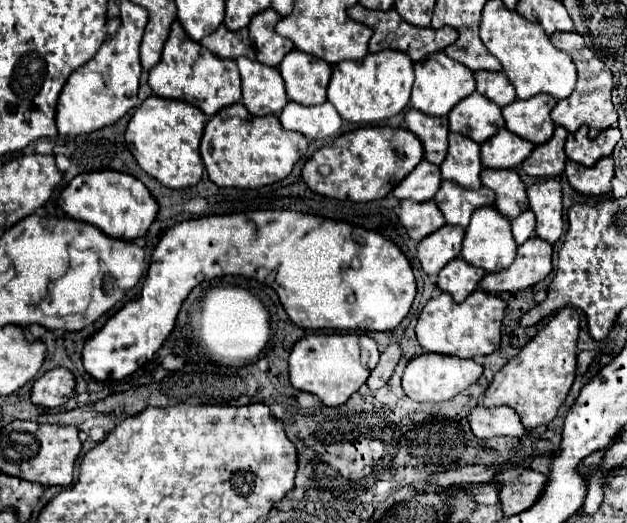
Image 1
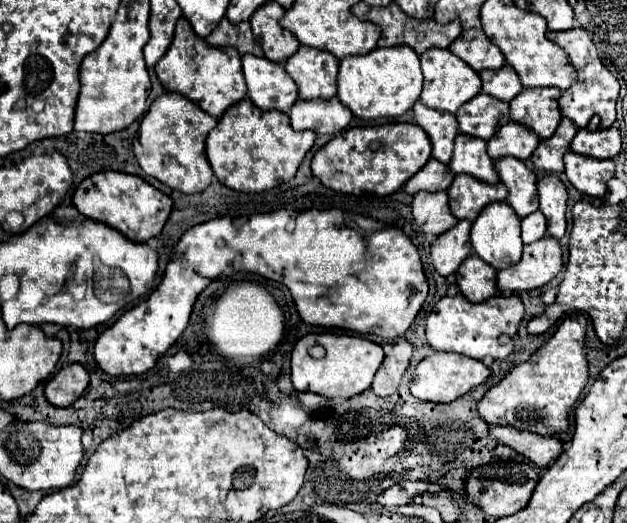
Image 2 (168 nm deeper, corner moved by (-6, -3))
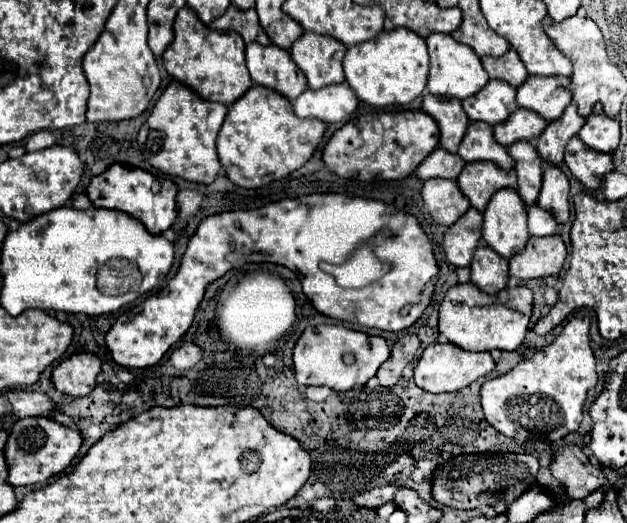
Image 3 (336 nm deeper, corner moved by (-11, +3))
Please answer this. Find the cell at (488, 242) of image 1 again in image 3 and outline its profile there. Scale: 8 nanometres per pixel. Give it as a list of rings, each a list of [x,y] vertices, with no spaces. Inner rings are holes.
[[[514,188],[498,190],[488,202],[484,210],[482,238],[504,258],[524,250],[530,238],[526,226],[526,204]]]

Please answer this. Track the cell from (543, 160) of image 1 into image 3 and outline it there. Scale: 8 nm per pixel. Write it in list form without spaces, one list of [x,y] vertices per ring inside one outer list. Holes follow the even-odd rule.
[[[570,104],[564,114],[558,120],[548,122],[548,126],[544,128],[544,132],[538,136],[536,148],[538,154],[552,164],[562,164],[564,160],[564,148],[568,144],[568,140],[584,126],[586,118],[582,118],[576,112],[576,104]]]

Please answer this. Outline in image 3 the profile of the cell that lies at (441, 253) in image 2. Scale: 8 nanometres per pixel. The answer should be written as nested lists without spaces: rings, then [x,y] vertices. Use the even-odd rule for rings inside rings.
[[[470,208],[444,234],[444,252],[454,266],[470,266],[472,254],[482,238],[482,214]]]

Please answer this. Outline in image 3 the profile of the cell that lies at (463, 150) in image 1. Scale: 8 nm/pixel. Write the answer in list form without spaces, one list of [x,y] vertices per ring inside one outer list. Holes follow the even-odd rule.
[[[472,122],[468,126],[468,132],[466,132],[466,136],[464,136],[462,144],[460,144],[458,154],[466,162],[490,160],[490,162],[496,162],[504,170],[514,168],[514,160],[508,154],[508,148],[500,146],[496,142],[492,126],[488,122]]]

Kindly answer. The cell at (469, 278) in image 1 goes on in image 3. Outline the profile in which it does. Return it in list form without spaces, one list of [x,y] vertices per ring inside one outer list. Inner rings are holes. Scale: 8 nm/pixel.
[[[480,246],[472,256],[472,282],[488,294],[496,294],[508,284],[508,260],[490,246]]]

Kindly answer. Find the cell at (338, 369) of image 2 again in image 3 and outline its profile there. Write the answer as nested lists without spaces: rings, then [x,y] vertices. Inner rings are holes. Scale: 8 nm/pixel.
[[[322,326],[318,330],[308,328],[302,332],[302,336],[298,338],[296,346],[294,346],[294,372],[296,372],[296,382],[300,386],[328,386],[336,392],[346,392],[358,384],[366,384],[380,368],[380,364],[390,356],[390,348],[386,344],[386,340],[382,336],[370,336],[358,330],[350,330],[344,326]],[[344,352],[352,352],[356,356],[354,364],[344,364],[342,362],[342,354]]]

